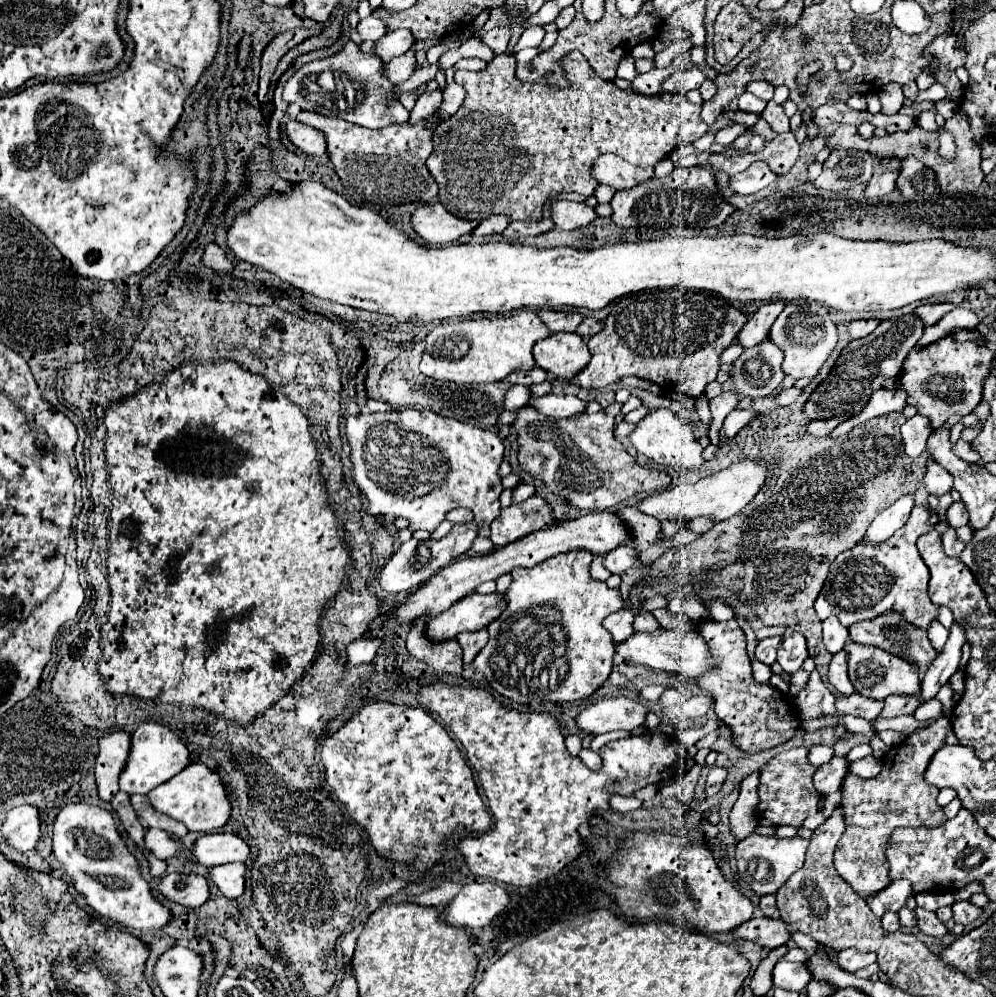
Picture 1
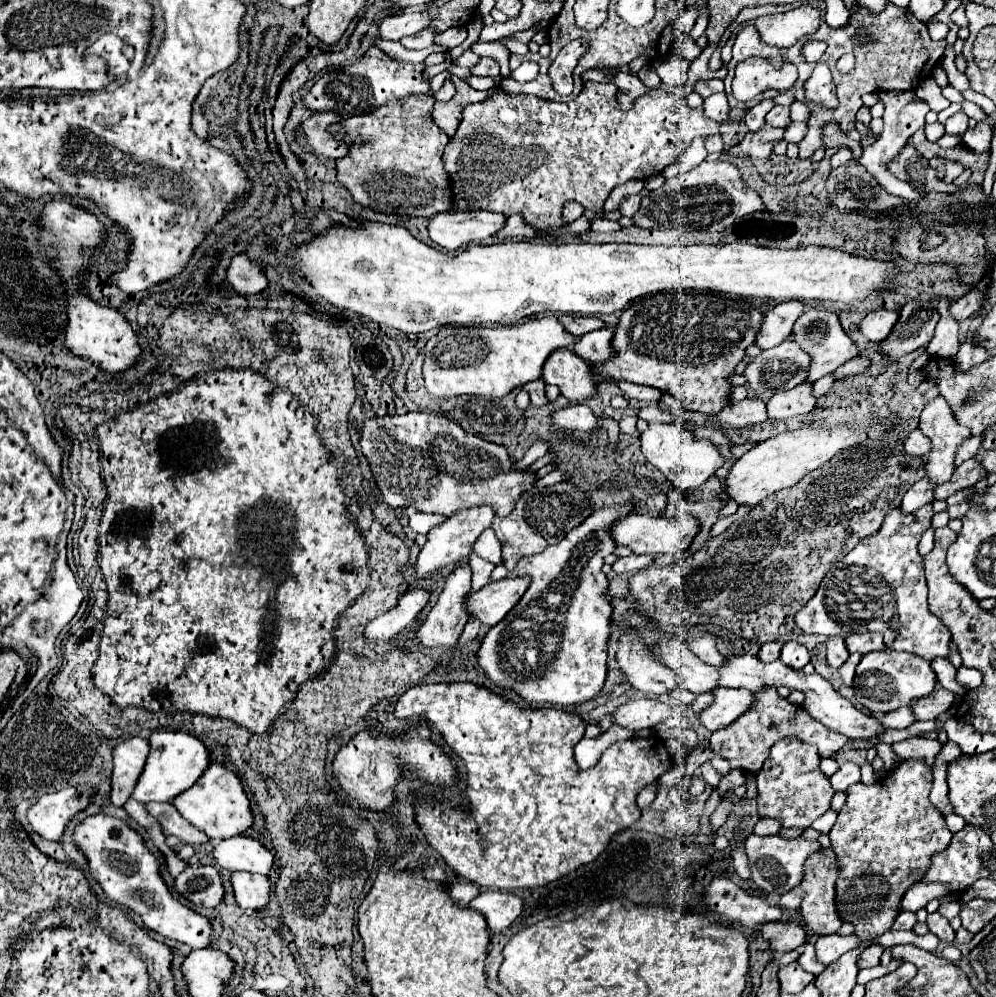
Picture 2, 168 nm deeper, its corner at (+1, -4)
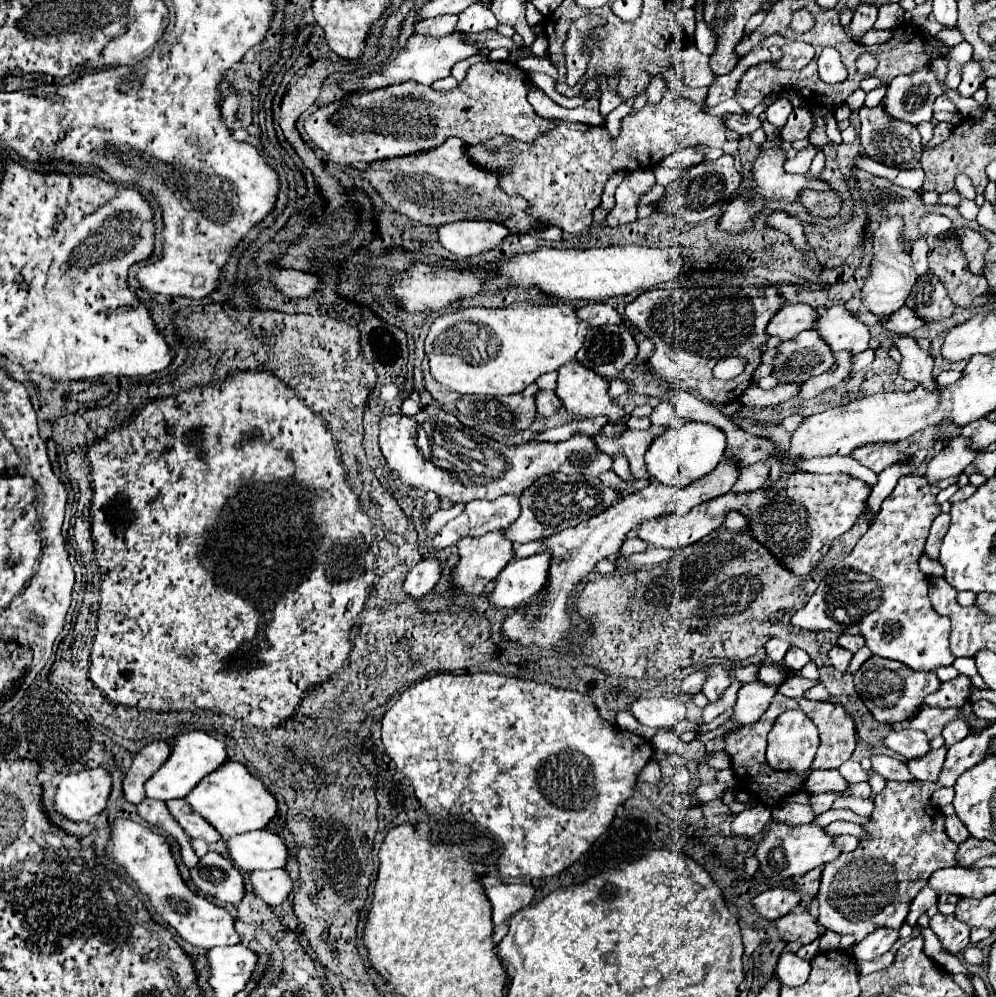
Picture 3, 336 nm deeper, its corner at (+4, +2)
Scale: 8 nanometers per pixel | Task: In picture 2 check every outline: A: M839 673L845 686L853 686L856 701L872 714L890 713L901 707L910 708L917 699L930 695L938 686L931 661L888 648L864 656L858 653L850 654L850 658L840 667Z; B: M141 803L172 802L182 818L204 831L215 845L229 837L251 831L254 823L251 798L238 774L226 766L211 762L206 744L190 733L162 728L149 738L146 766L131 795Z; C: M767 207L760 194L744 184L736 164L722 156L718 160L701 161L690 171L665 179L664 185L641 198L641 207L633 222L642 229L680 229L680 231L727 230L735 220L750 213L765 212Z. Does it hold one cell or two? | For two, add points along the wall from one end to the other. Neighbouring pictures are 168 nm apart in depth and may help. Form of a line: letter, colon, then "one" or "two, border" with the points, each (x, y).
A: two, border (862, 656), (855, 668), (852, 680), (853, 685)
B: two, border (211, 762), (201, 776), (172, 801)
C: one

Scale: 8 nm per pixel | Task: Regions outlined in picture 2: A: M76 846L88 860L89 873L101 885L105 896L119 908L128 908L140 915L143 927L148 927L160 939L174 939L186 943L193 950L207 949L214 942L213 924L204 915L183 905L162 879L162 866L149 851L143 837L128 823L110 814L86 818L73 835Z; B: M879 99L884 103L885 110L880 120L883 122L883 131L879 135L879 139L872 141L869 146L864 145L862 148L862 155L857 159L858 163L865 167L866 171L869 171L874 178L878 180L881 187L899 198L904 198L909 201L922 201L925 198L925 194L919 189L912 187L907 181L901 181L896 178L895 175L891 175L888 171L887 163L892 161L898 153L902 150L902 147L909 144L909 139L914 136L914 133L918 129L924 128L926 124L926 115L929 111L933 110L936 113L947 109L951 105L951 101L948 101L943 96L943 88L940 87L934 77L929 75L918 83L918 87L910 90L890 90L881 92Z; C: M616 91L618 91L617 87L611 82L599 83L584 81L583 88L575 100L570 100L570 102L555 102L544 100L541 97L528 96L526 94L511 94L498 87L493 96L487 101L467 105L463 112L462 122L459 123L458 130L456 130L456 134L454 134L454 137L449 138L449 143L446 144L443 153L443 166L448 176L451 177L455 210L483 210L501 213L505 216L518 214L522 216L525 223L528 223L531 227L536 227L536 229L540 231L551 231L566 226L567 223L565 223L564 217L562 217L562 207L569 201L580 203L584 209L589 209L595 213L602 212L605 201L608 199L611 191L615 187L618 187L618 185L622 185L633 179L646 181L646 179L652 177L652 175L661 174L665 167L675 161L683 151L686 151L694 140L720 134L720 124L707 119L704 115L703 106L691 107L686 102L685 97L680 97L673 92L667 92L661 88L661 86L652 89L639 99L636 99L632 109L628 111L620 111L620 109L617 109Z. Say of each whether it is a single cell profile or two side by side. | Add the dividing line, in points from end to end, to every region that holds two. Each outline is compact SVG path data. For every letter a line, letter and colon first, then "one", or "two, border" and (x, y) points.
A: one
B: two, border (914, 89), (914, 92), (928, 105), (930, 110)
C: one

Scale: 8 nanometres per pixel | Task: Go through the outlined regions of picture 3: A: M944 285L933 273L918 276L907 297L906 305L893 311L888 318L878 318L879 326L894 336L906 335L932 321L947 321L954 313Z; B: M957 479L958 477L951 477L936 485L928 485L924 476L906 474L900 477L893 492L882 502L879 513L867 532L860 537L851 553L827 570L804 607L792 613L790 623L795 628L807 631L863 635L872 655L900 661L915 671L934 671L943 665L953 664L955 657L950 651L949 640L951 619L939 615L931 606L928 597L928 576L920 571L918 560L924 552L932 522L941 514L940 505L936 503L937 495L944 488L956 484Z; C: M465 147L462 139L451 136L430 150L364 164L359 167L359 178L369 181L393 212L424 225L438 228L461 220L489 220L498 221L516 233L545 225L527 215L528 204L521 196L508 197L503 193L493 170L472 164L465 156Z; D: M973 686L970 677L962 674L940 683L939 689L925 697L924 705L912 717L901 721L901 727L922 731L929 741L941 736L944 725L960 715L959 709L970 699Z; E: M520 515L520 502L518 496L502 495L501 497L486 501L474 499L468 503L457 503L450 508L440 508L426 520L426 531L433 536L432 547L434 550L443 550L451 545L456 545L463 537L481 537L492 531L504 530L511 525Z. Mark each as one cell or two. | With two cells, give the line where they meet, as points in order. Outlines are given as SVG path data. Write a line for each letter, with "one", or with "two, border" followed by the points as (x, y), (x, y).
A: two, border (906, 303), (916, 314), (926, 323)
B: one
C: one
D: two, border (924, 704), (938, 708), (956, 707), (958, 709)
E: two, border (465, 504), (463, 510), (449, 520), (433, 536)

